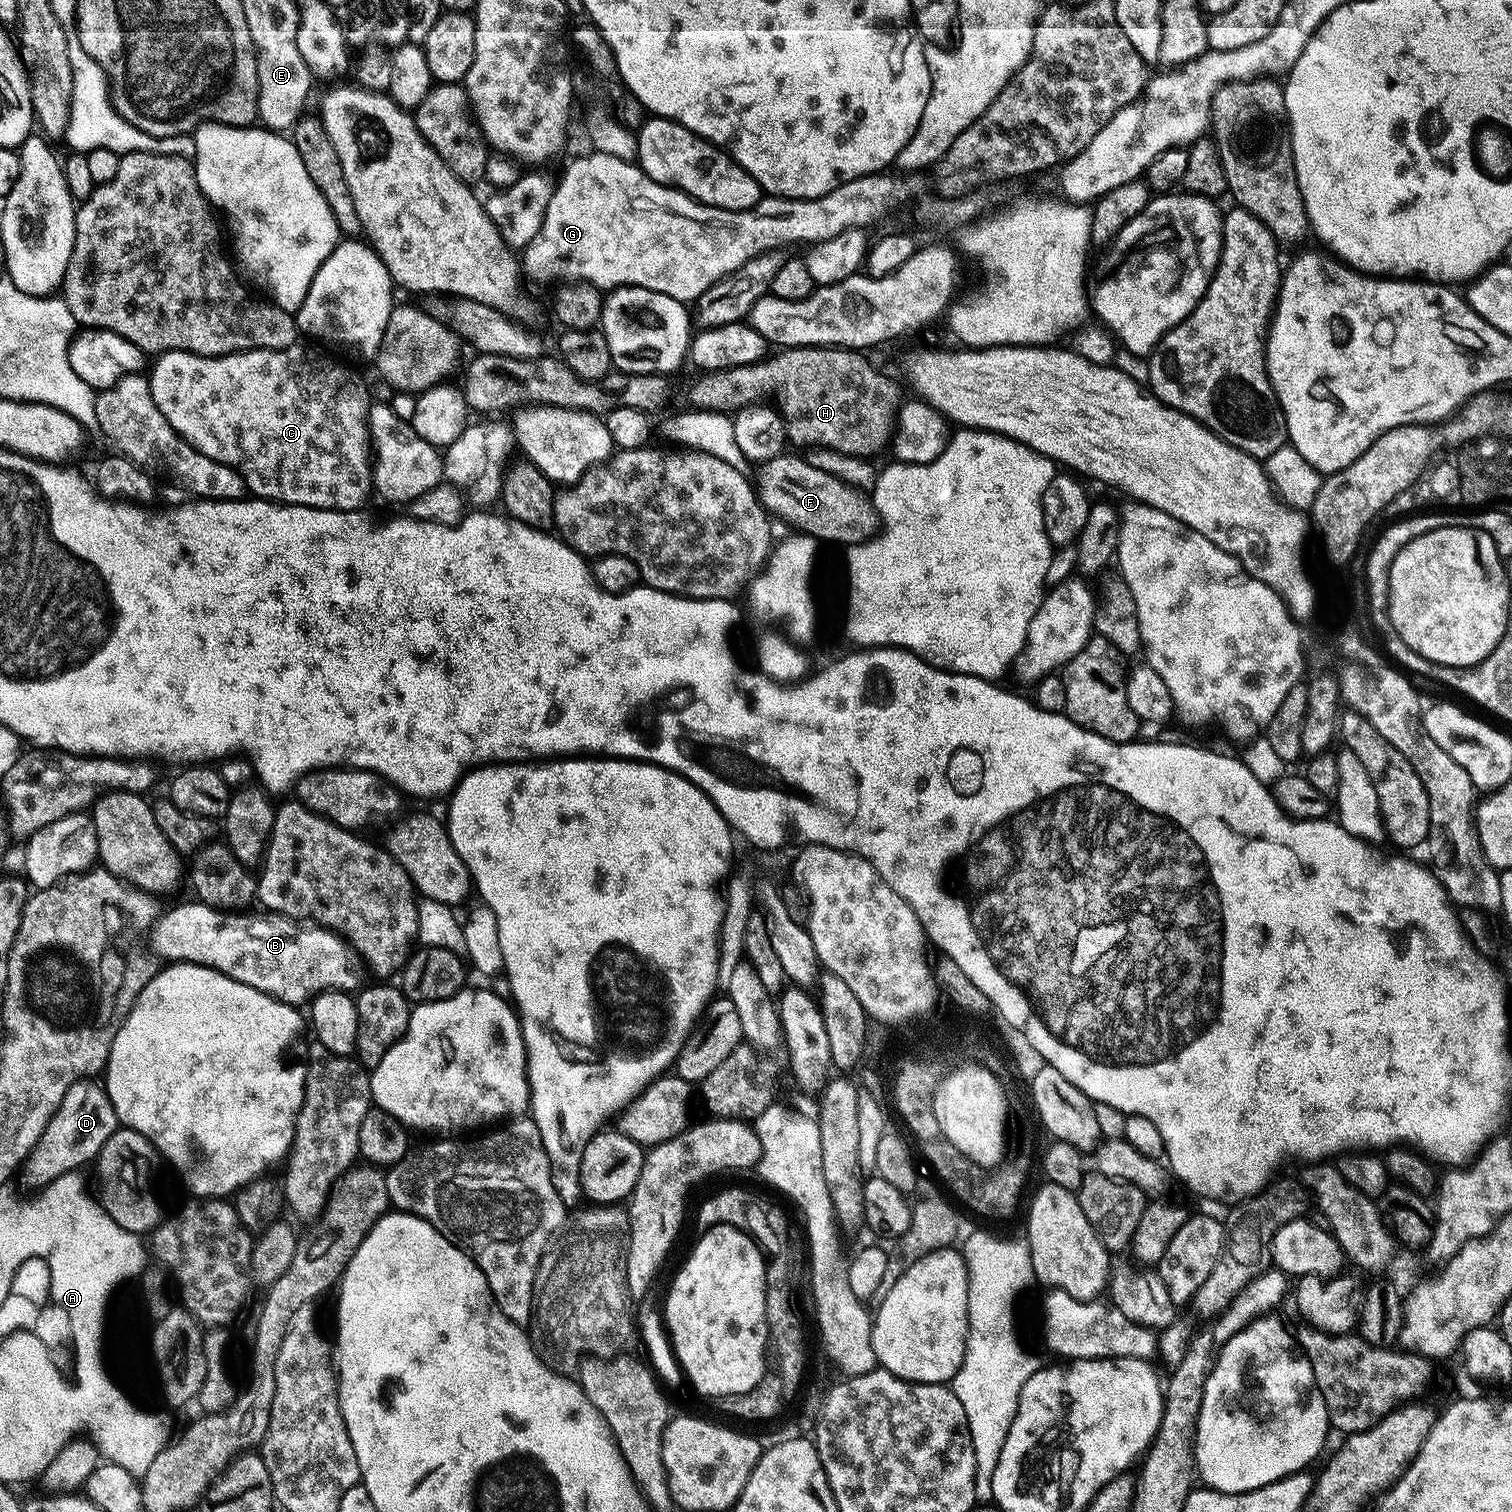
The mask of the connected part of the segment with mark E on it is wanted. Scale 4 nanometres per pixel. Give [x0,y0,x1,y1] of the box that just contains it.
[254,40,314,133]

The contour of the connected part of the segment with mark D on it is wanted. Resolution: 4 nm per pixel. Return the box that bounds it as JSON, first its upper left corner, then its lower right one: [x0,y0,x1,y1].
[26,1078,118,1186]

